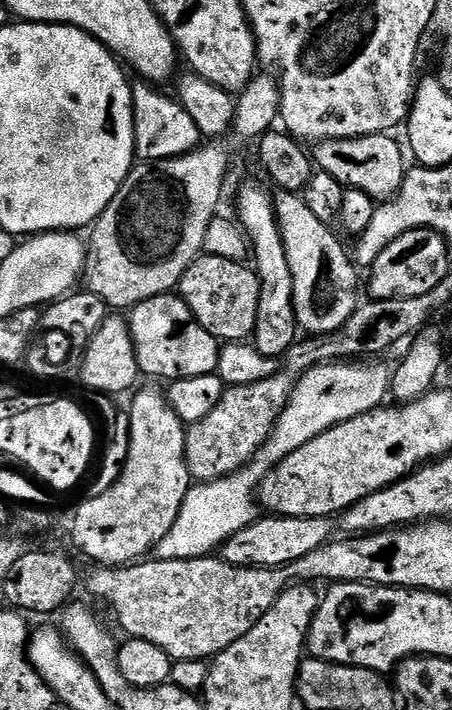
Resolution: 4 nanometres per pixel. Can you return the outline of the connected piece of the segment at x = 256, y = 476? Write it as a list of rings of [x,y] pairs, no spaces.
[[[325,362],[305,372],[297,380],[270,438],[260,445],[253,460],[225,480],[209,480],[189,488],[182,510],[174,526],[170,526],[170,534],[156,544],[155,559],[189,560],[213,555],[234,534],[253,524],[258,519],[258,489],[277,464],[294,454],[298,446],[306,446],[306,442],[318,438],[318,434],[385,403],[392,374],[389,365],[376,363],[380,362]]]

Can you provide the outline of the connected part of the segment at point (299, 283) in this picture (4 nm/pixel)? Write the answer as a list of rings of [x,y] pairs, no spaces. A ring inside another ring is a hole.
[[[280,190],[275,193],[273,204],[279,232],[290,262],[294,278],[294,310],[296,322],[305,333],[312,336],[329,335],[344,325],[346,318],[356,309],[357,265],[348,254],[334,230],[320,222],[297,193]]]

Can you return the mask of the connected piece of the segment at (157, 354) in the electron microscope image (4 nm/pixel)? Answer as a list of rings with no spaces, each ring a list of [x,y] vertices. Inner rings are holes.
[[[179,294],[155,296],[135,304],[127,313],[128,332],[132,336],[134,354],[139,371],[146,377],[164,379],[164,382],[182,378],[211,376],[219,366],[221,341],[209,334],[194,318],[190,306]]]

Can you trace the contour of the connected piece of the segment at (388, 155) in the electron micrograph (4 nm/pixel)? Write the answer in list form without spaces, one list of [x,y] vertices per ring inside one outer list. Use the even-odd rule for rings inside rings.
[[[380,133],[378,135],[366,135],[366,136],[359,136],[356,139],[332,139],[332,140],[324,140],[319,141],[313,148],[315,150],[312,150],[312,157],[313,157],[313,163],[315,164],[315,167],[324,173],[330,174],[332,178],[336,179],[338,183],[340,183],[343,187],[349,189],[349,188],[356,188],[362,190],[363,193],[366,193],[368,197],[370,197],[372,200],[377,202],[383,202],[386,200],[392,199],[393,196],[396,196],[398,190],[401,188],[401,184],[404,181],[404,174],[407,172],[407,165],[404,164],[404,156],[406,160],[406,154],[404,151],[404,154],[399,146],[399,144],[393,139],[394,136],[387,134],[387,133]]]

